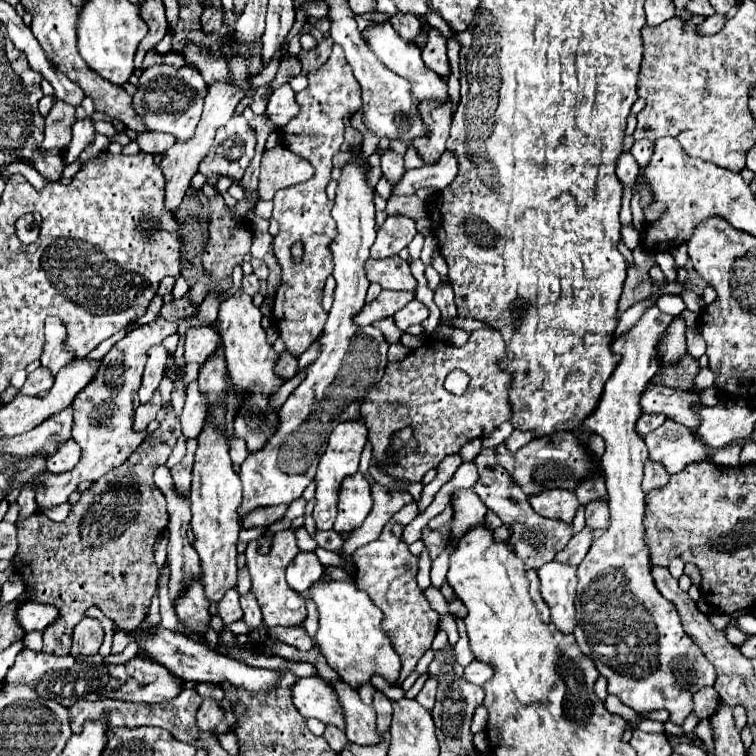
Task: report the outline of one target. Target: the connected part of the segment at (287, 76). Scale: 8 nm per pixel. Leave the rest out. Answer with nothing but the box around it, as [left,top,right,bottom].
[271,56,301,88]

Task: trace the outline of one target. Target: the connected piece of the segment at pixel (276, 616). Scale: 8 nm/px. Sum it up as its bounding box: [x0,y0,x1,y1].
[245,530,307,628]

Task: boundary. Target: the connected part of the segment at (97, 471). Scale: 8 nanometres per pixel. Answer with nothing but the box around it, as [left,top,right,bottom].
[33,318,179,508]

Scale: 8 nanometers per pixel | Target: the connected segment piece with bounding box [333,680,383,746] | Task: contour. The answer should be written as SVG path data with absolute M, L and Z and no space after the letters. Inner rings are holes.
M339 680L333 682L333 688L337 690L339 702L345 710L345 734L349 742L359 744L359 746L375 746L383 740L381 734L377 734L377 724L375 724L375 710L373 706L367 706L361 702L359 694L349 688L347 682Z

